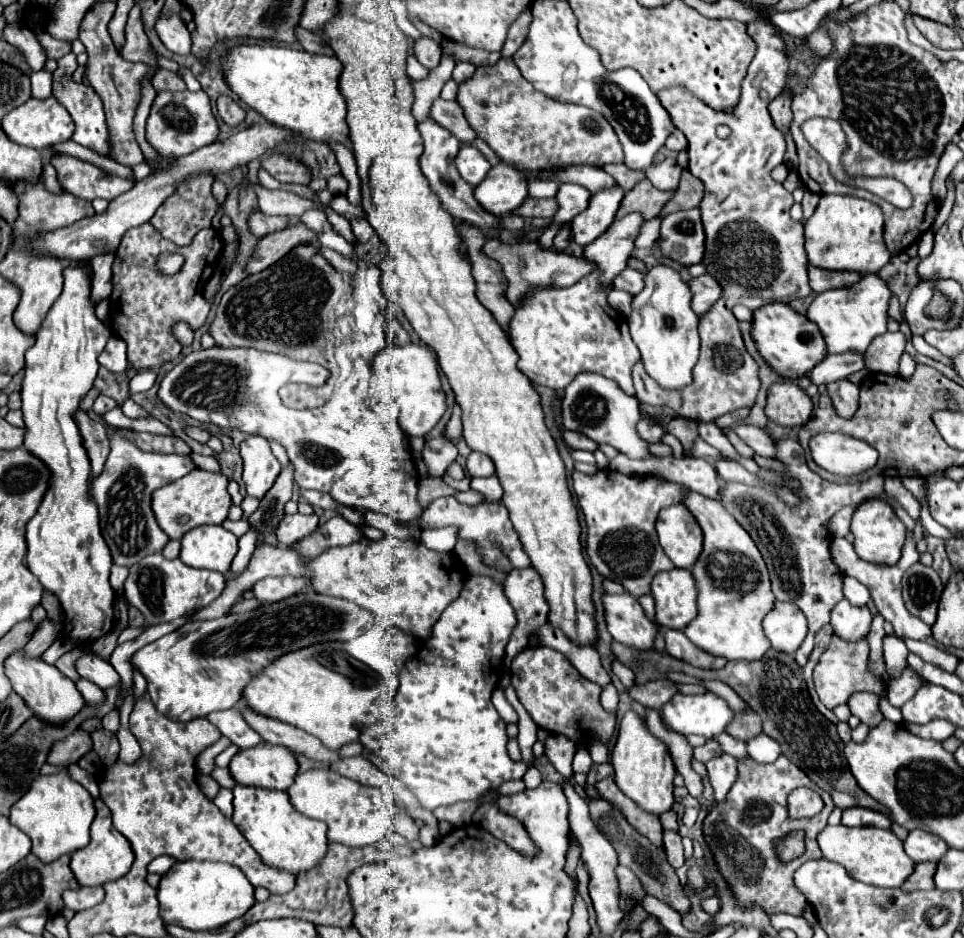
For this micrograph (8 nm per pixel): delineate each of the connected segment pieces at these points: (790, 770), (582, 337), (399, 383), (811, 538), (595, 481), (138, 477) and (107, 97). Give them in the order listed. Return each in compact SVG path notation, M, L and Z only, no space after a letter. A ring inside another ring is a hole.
M779 755L775 763L757 763L753 759L739 759L737 763L739 777L733 783L731 791L727 793L723 803L717 803L713 807L703 823L705 839L715 855L715 861L723 873L723 877L729 881L733 893L737 899L747 905L753 901L759 905L765 913L777 915L777 913L789 913L789 915L803 915L807 901L797 893L797 887L793 885L793 873L811 859L821 857L821 849L815 841L817 833L827 825L827 819L833 811L831 795L823 789L817 789L817 785L785 755ZM797 787L811 787L817 789L825 801L825 809L821 815L801 821L789 821L787 815L787 795ZM793 831L805 833L805 853L789 863L783 863L777 859L775 843L779 839L785 839Z
M593 271L571 287L541 285L539 289L533 287L533 291L523 297L523 301L515 309L513 321L509 323L509 337L511 337L511 345L517 349L521 357L519 369L535 385L545 385L555 391L563 391L579 373L599 373L607 379L617 381L617 385L627 395L635 395L631 369L635 363L641 361L641 353L629 335L627 319L619 311L611 309L611 305L607 303L607 295L611 291L613 291L613 285L611 287L603 285L601 273Z
M413 343L385 347L373 357L371 371L373 371L373 377L371 377L371 395L373 395L373 399L379 401L379 403L395 403L399 407L399 423L401 423L403 431L409 437L425 437L437 425L441 415L445 413L445 393L441 389L435 355L427 347L413 345Z
M785 439L777 441L777 459L785 461L789 465L787 475L793 475L801 483L801 505L797 509L789 509L783 501L779 501L771 489L757 489L747 485L723 485L721 501L725 503L725 509L745 527L745 531L751 535L755 545L759 547L767 569L771 577L773 595L779 601L791 601L795 603L809 621L809 633L803 641L803 645L797 649L795 659L803 667L811 649L815 633L829 623L829 611L837 601L843 599L841 593L841 581L843 573L833 565L831 553L829 553L829 531L827 521L833 513L847 505L859 505L865 499L879 497L883 493L883 477L871 477L863 483L831 483L813 473L807 467L803 449L799 441Z
M609 469L597 471L595 475L583 475L575 471L571 479L589 529L587 553L591 563L605 579L621 583L631 595L639 597L649 593L653 575L675 567L657 541L657 513L669 505L679 503L687 489L671 481L657 481L655 477L643 475L627 477Z
M113 427L111 453L103 471L89 481L89 497L99 507L101 535L111 549L115 565L131 567L149 553L159 553L169 537L159 527L151 509L151 495L155 489L173 483L175 479L197 469L191 455L177 453L151 453L141 451L131 439L123 437L119 427Z
M97 1L83 17L79 27L79 39L87 47L87 69L85 77L89 79L89 85L97 91L105 105L105 117L107 117L107 129L109 129L109 157L115 159L121 165L137 165L145 161L133 133L133 117L141 101L141 83L145 77L151 77L157 69L145 65L145 63L131 63L125 61L121 55L117 55L115 45L107 33L107 23L111 21L115 13L115 1Z

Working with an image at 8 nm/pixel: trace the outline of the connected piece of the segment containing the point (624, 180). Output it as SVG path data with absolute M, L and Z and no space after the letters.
M623 163L608 164L603 168L612 177L617 179L617 183L619 183L619 187L621 187L623 191L633 189L633 185L635 185L639 179L643 179L643 177L645 177L645 173L643 173L643 171L629 169L629 167L627 167L627 165L623 165Z

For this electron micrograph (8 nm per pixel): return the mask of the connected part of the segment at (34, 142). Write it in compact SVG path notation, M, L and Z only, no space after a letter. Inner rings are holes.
M49 97L49 99L29 99L25 101L23 105L15 107L13 111L9 111L5 117L3 117L3 123L1 123L5 135L17 143L17 145L23 145L23 147L31 147L31 149L37 149L37 151L51 151L55 145L59 143L65 143L65 141L71 141L73 137L73 119L69 117L67 109L63 105L57 103L55 97Z

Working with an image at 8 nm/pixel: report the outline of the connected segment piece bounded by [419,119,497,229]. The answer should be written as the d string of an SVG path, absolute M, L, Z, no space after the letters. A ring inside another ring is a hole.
M427 119L423 123L419 123L419 133L423 137L423 155L419 157L419 167L425 175L425 179L431 185L431 191L439 197L441 207L445 211L449 211L453 217L475 223L477 227L489 229L489 227L497 227L497 217L493 217L491 213L487 213L485 209L481 209L479 203L475 203L473 197L473 187L465 185L465 181L461 181L457 169L453 169L453 157L457 155L457 149L461 149L459 141L441 125L437 125L433 119Z

